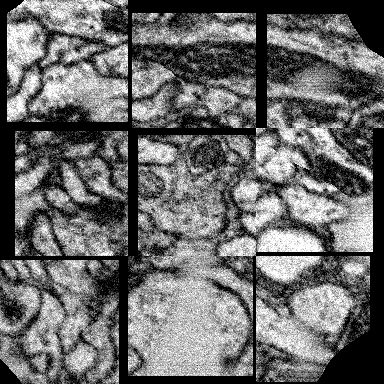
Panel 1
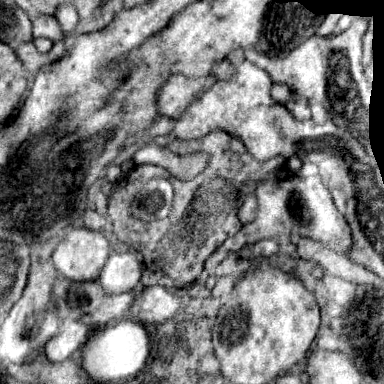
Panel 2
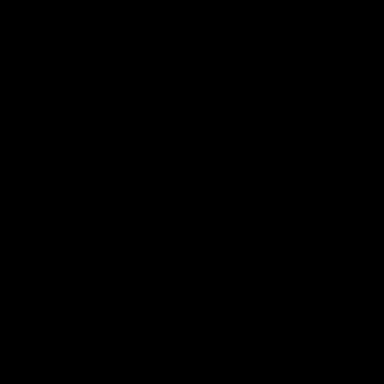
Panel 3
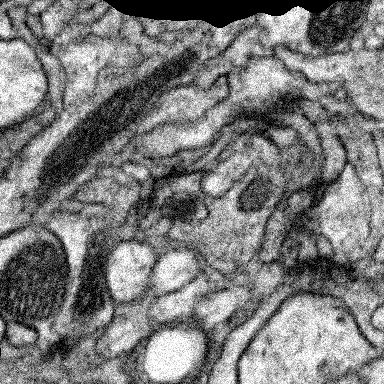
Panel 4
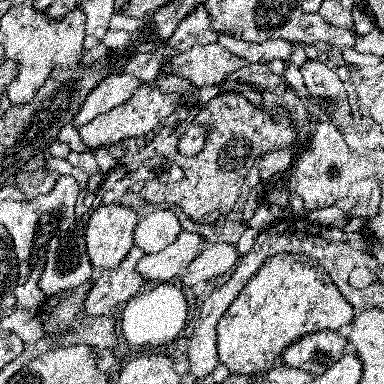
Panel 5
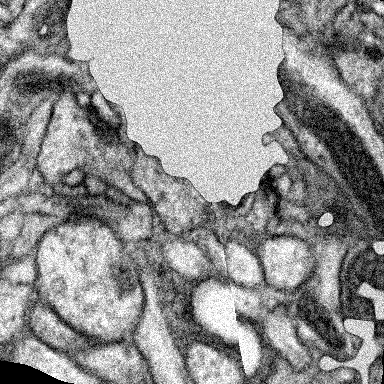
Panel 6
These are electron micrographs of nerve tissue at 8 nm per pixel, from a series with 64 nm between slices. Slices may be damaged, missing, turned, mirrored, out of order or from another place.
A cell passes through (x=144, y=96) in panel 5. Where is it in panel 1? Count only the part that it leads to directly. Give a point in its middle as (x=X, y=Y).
(x=68, y=94)

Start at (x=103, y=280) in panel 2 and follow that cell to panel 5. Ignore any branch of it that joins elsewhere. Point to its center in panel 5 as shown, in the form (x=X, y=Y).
(x=159, y=228)

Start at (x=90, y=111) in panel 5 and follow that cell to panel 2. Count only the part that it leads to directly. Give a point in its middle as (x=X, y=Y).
(x=179, y=93)

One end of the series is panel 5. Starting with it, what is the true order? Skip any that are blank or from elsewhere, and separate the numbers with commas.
5, 4, 1, 6, 2

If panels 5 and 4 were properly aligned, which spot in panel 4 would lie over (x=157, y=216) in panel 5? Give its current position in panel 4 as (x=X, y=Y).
(x=180, y=254)

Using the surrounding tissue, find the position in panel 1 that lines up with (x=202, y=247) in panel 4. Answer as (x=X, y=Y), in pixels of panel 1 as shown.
(x=214, y=196)

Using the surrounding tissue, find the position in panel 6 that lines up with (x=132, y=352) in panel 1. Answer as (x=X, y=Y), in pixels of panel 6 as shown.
(x=31, y=268)

